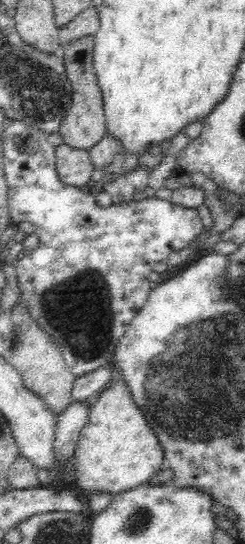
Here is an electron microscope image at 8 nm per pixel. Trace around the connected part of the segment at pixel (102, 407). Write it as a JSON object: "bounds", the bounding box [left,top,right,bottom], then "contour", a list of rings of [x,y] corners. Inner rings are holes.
{"bounds":[74,379,164,496],"contour":[[[124,379],[105,389],[91,406],[87,424],[81,429],[74,450],[74,475],[83,492],[107,492],[115,496],[149,482],[164,464],[164,450],[155,431],[135,404]]]}

